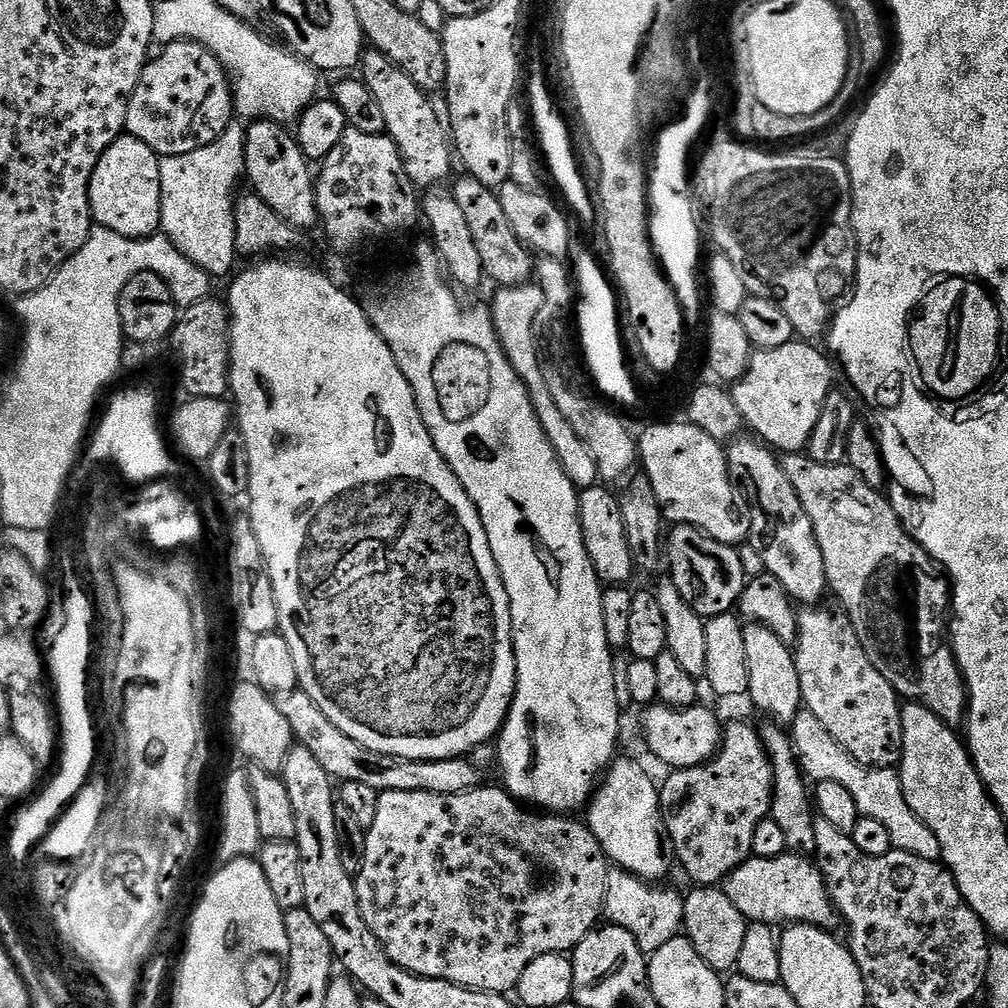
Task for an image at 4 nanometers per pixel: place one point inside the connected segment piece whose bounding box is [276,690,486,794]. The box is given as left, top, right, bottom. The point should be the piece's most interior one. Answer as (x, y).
(344, 760)

